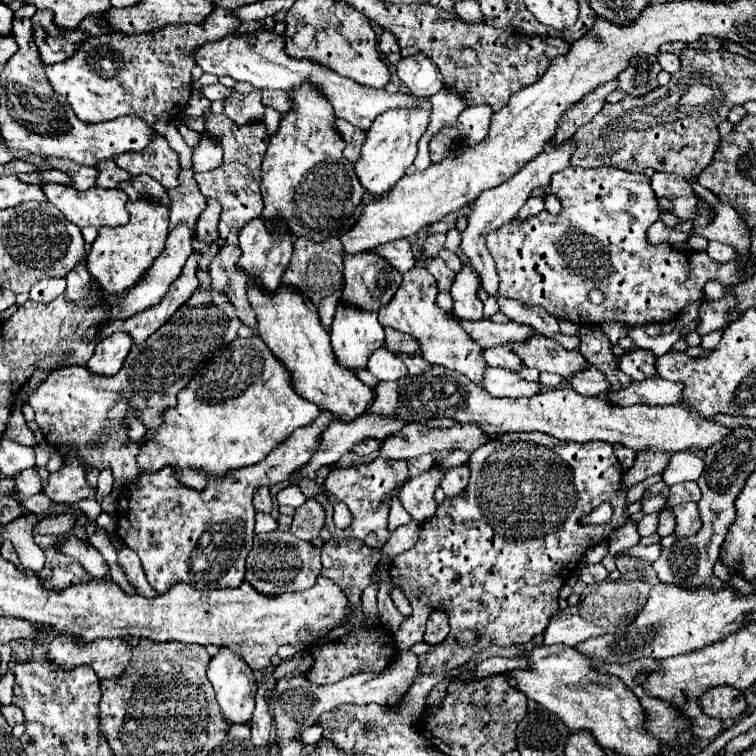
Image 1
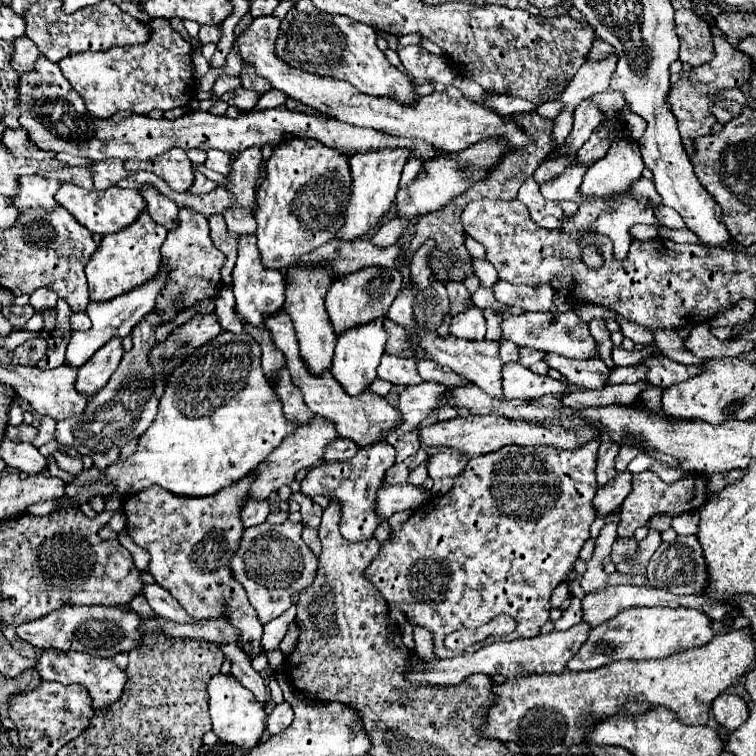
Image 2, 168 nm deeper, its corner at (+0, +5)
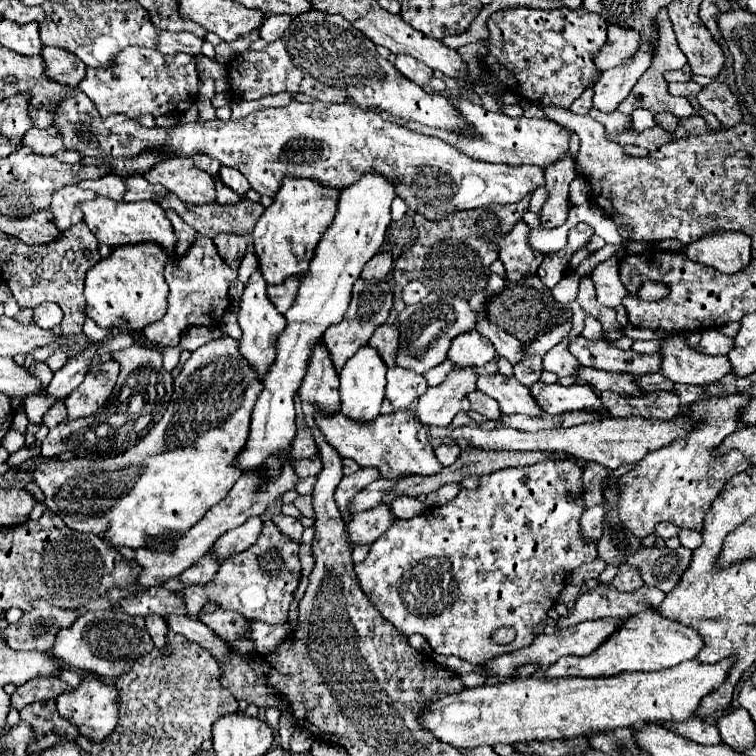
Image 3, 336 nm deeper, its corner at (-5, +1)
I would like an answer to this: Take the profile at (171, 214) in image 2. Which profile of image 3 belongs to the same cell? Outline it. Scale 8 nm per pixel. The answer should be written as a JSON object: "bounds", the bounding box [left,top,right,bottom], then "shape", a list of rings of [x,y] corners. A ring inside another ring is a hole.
{"bounds":[166,211,196,255],"shape":[[[166,211],[166,217],[170,219],[170,223],[172,223],[172,227],[174,227],[174,235],[178,237],[176,253],[178,253],[178,255],[184,255],[184,253],[188,251],[188,247],[190,247],[190,245],[194,243],[194,239],[196,239],[196,231],[194,231],[190,225],[186,225],[176,211]]]}

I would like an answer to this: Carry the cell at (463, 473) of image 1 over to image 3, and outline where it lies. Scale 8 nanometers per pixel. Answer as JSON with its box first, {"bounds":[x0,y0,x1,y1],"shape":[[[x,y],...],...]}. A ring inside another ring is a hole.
{"bounds":[434,441,460,467],"shape":[[[448,441],[448,443],[438,445],[438,447],[434,449],[434,453],[436,453],[436,459],[438,459],[444,467],[448,467],[448,465],[452,465],[452,463],[458,459],[460,447],[458,447],[454,441]]]}

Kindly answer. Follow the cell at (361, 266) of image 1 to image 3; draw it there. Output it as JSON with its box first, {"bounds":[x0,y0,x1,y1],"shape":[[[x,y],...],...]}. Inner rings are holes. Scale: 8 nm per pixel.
{"bounds":[324,279,394,371],"shape":[[[358,279],[354,283],[352,301],[346,311],[346,317],[338,325],[330,325],[330,329],[326,329],[326,333],[324,333],[324,343],[332,355],[334,367],[338,371],[342,369],[342,365],[346,363],[348,357],[352,357],[362,345],[368,343],[368,339],[372,337],[376,327],[386,323],[392,307],[394,307],[394,291],[392,291],[392,285],[388,279],[378,279],[378,281]]]}

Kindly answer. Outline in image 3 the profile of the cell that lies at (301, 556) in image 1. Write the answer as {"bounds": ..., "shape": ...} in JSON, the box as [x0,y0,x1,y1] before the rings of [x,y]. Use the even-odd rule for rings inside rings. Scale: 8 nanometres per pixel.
{"bounds":[162,521,302,625],"shape":[[[266,521],[258,541],[250,549],[230,557],[230,561],[224,561],[212,583],[204,587],[184,587],[178,579],[174,579],[166,581],[166,585],[162,587],[170,591],[182,589],[186,593],[186,609],[190,617],[194,617],[204,607],[204,603],[214,601],[224,609],[242,613],[248,619],[264,621],[270,625],[282,625],[282,621],[288,621],[288,609],[294,599],[292,593],[300,583],[302,565],[298,551],[300,543],[290,541],[272,521]]]}

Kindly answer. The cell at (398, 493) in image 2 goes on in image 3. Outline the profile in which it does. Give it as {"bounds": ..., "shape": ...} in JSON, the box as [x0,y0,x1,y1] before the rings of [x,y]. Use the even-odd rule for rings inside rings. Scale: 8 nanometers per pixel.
{"bounds":[348,503,394,545],"shape":[[[378,503],[374,509],[366,509],[362,513],[354,513],[348,525],[348,539],[356,545],[372,545],[386,529],[394,523],[394,513],[390,513],[390,505]]]}

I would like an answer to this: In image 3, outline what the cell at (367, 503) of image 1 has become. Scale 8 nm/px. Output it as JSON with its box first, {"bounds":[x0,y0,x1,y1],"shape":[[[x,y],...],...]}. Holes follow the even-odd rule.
{"bounds":[336,469,380,521],"shape":[[[358,469],[356,473],[342,477],[340,485],[336,487],[336,505],[338,505],[344,521],[350,521],[350,517],[352,517],[350,497],[354,497],[354,493],[360,493],[366,485],[370,485],[376,479],[380,479],[378,469]]]}

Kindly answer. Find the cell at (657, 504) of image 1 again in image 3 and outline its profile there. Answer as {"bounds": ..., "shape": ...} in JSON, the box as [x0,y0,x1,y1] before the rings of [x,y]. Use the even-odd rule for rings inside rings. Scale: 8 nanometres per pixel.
{"bounds":[620,393,752,539],"shape":[[[738,393],[730,397],[708,397],[706,401],[686,405],[682,409],[684,413],[690,413],[690,417],[706,417],[706,421],[702,421],[702,425],[694,425],[694,429],[690,429],[686,437],[678,437],[674,445],[666,445],[666,449],[648,453],[642,461],[638,461],[636,469],[620,477],[620,521],[638,539],[654,533],[654,525],[660,521],[702,531],[704,515],[724,489],[726,481],[750,467],[750,461],[746,461],[742,453],[730,453],[720,461],[712,451],[726,435],[736,431],[738,413],[742,413],[750,399],[752,397]]]}

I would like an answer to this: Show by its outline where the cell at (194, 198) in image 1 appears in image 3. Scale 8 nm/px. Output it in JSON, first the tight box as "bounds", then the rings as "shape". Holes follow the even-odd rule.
{"bounds":[142,235,236,347],"shape":[[[196,235],[196,241],[194,245],[190,245],[186,255],[168,255],[168,263],[164,269],[166,283],[170,285],[168,309],[160,321],[156,321],[154,325],[146,325],[142,333],[152,343],[158,343],[162,347],[176,347],[188,327],[220,323],[228,307],[228,285],[236,279],[236,275],[236,269],[230,269],[230,265],[226,265],[226,261],[218,257],[212,239]]]}

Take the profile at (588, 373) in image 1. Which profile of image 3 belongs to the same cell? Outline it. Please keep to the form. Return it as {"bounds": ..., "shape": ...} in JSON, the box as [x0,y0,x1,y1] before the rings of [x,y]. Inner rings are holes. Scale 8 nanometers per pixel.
{"bounds":[634,373,674,391],"shape":[[[646,373],[646,377],[634,377],[634,381],[638,381],[638,387],[642,391],[658,391],[658,389],[672,391],[672,385],[674,385],[670,379],[666,379],[660,373]]]}

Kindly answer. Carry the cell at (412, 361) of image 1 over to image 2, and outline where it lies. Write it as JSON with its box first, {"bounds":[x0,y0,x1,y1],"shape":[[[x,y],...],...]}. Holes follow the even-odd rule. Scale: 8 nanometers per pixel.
{"bounds":[417,359,469,389],"shape":[[[429,359],[429,361],[421,361],[421,365],[417,365],[417,371],[419,371],[419,375],[421,375],[423,379],[443,383],[443,385],[447,385],[447,387],[451,387],[451,389],[469,383],[465,377],[457,375],[457,373],[451,371],[449,367],[443,367],[443,365],[439,365],[439,363],[431,361],[431,359]]]}

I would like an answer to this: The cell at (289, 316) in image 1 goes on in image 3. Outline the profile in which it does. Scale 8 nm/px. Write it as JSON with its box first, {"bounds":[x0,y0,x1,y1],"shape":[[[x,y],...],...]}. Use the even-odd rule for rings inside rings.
{"bounds":[318,411,442,479],"shape":[[[338,411],[334,413],[334,417],[318,417],[318,427],[324,433],[326,441],[342,457],[350,457],[362,467],[376,467],[380,469],[382,477],[394,479],[398,475],[414,473],[434,475],[442,469],[442,465],[434,457],[434,449],[426,427],[410,411],[378,415],[374,421],[368,421],[366,425],[358,425],[358,421],[350,421],[350,417],[342,417],[342,411]]]}

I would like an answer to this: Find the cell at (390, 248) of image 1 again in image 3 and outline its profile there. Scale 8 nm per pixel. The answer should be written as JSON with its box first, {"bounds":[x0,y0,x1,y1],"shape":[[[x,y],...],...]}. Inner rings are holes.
{"bounds":[268,273,306,313],"shape":[[[306,273],[290,275],[288,279],[284,279],[278,285],[268,285],[270,301],[276,305],[276,309],[280,313],[286,313],[290,309],[290,305],[294,305],[294,297],[298,295],[298,285],[302,283],[302,277],[306,277]]]}

